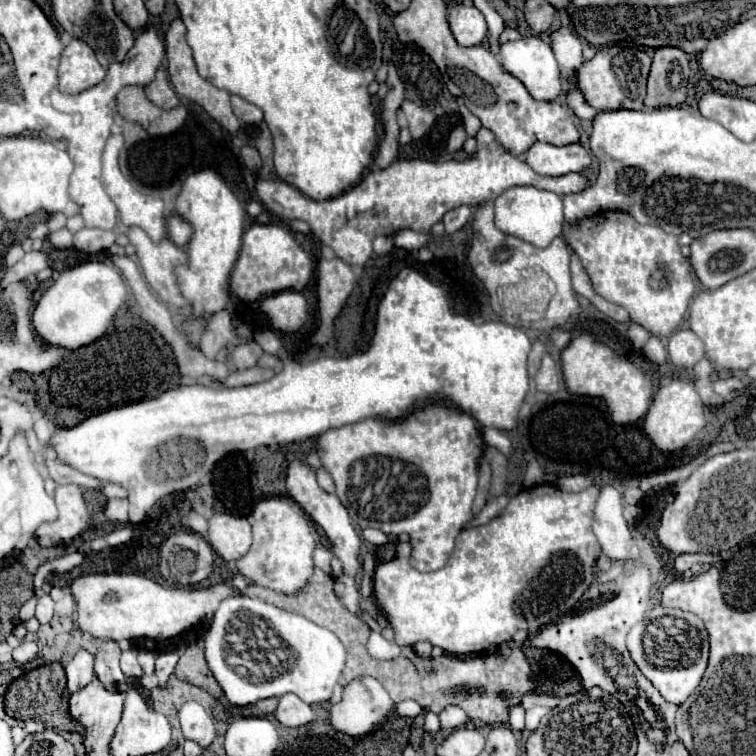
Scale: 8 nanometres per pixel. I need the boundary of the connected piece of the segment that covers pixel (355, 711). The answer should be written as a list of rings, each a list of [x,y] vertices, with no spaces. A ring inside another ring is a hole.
[[[358,677],[348,687],[344,687],[342,701],[338,705],[332,705],[330,709],[330,723],[336,731],[350,735],[350,737],[364,737],[376,729],[382,727],[382,723],[392,715],[394,701],[382,689],[382,685],[374,677]]]

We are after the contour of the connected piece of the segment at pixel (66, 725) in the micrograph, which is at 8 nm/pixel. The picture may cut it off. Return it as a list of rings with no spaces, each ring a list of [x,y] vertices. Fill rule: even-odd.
[[[50,663],[32,669],[32,671],[12,681],[4,697],[4,711],[20,721],[40,721],[46,727],[60,729],[60,731],[82,731],[80,725],[68,719],[68,689],[66,689],[66,675],[60,663]]]

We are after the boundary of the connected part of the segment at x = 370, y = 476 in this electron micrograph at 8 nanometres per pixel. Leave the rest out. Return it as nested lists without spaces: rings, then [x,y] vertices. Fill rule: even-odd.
[[[430,401],[402,419],[368,417],[352,425],[326,431],[318,437],[318,455],[334,479],[336,495],[348,509],[350,519],[360,529],[380,529],[384,533],[408,533],[412,543],[412,567],[418,571],[436,571],[444,567],[454,549],[454,539],[462,525],[472,519],[472,501],[476,497],[478,467],[484,453],[484,441],[472,415]]]

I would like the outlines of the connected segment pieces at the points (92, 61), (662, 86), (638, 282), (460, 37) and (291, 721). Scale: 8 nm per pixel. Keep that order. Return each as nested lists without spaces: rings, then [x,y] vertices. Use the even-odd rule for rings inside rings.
[[[72,39],[60,57],[60,91],[74,95],[98,85],[106,77],[106,69],[98,63],[94,51],[80,39]]]
[[[674,47],[656,49],[648,85],[646,85],[646,107],[676,107],[688,97],[690,65],[688,55]],[[682,73],[682,75],[680,75]],[[680,75],[680,85],[676,83]]]
[[[606,211],[574,227],[564,225],[564,235],[580,257],[600,297],[624,307],[630,319],[652,335],[668,337],[678,329],[694,297],[694,281],[690,275],[690,261],[680,253],[676,235],[656,225],[640,225],[622,211]]]
[[[466,5],[450,7],[448,23],[456,41],[464,47],[480,45],[486,39],[488,33],[486,19],[476,7],[466,7]]]
[[[288,693],[288,695],[280,697],[278,709],[276,709],[276,719],[286,727],[302,727],[314,719],[314,711],[300,697]]]

